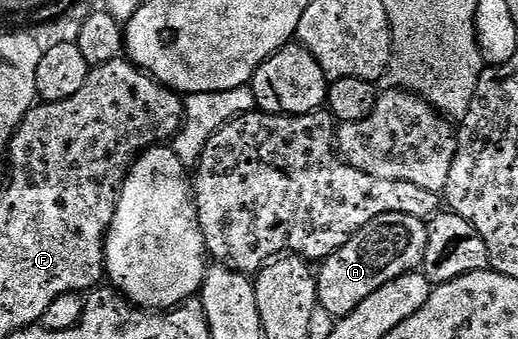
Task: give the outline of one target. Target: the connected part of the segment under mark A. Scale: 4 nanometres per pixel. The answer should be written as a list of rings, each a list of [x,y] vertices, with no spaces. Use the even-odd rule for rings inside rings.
[[[404,216],[382,221],[374,225],[364,237],[352,238],[330,258],[324,259],[316,271],[319,305],[327,308],[335,320],[355,312],[379,288],[404,274],[420,271],[425,265],[428,239],[429,228],[422,219]]]

